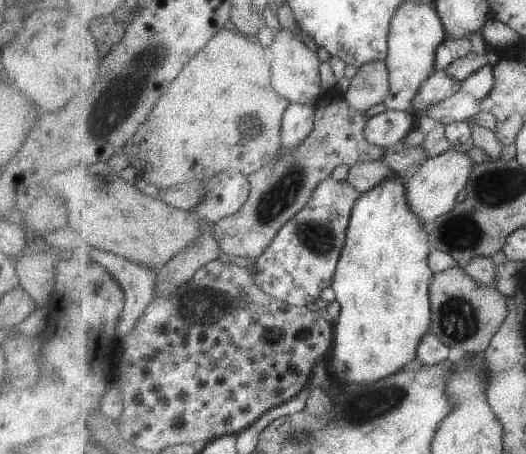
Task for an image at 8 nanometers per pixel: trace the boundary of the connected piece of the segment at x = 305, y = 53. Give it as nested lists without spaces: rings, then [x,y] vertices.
[[[278,29],[277,37],[272,45],[274,55],[274,79],[275,91],[290,103],[300,103],[316,107],[322,99],[320,91],[320,59],[317,53],[308,47],[307,43],[300,41],[299,35],[294,36],[286,29]]]

